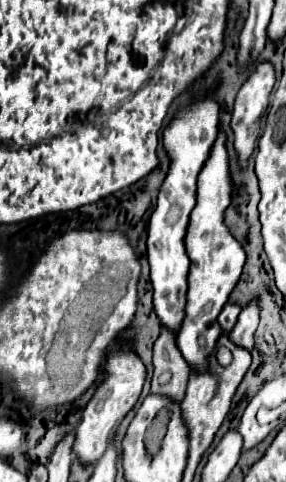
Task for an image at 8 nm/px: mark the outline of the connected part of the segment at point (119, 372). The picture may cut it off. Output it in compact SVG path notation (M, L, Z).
M123 348L123 350L113 352L109 356L107 372L109 374L107 374L105 382L97 388L95 396L87 404L87 408L83 412L83 420L81 420L81 424L77 426L77 432L75 432L75 442L73 442L71 450L73 450L73 458L81 466L95 466L97 460L105 454L113 428L135 406L135 402L141 394L143 382L145 382L145 366L143 366L141 358L135 352L131 352L129 348Z

